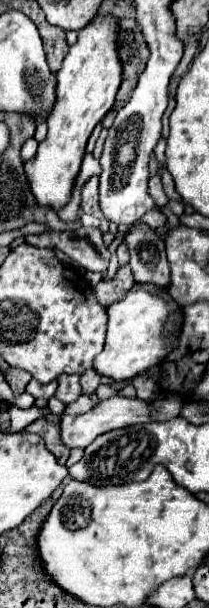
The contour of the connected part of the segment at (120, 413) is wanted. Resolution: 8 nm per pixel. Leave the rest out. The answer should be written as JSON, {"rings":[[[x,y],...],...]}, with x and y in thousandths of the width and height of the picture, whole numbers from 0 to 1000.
{"rings":[[[541,651],[512,655],[474,664],[455,664],[426,678],[388,681],[388,684],[292,684],[292,724],[311,727],[321,737],[407,737],[426,734],[474,714],[502,714],[522,707],[560,707],[560,704],[598,704],[598,701],[636,701],[636,697],[684,697],[722,691],[722,674],[713,674],[722,661],[665,658],[665,655],[598,655],[598,651]]]}

